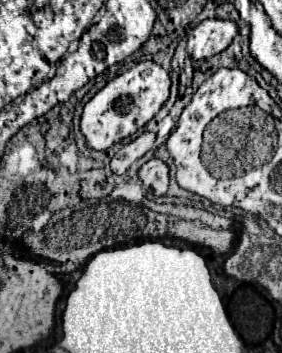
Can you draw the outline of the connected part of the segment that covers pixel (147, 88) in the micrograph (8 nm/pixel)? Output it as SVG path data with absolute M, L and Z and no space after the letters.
M140 61L116 79L108 81L86 105L80 119L80 131L86 145L94 151L106 151L112 145L136 135L168 101L170 75L154 61Z

